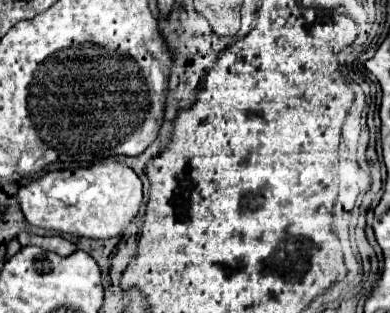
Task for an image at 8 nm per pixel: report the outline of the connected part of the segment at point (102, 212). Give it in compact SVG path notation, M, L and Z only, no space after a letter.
M93 163L89 167L49 171L41 179L19 187L19 205L25 219L41 229L109 239L125 231L125 227L139 213L143 191L141 179L125 163Z

